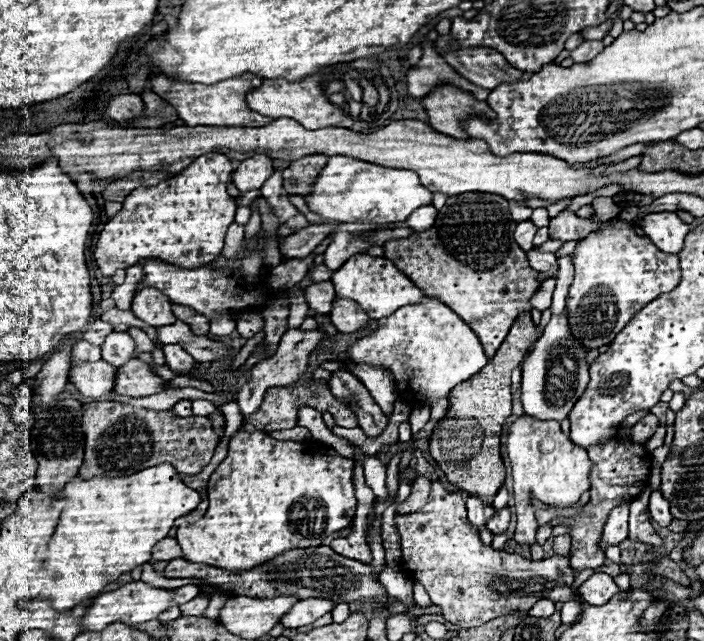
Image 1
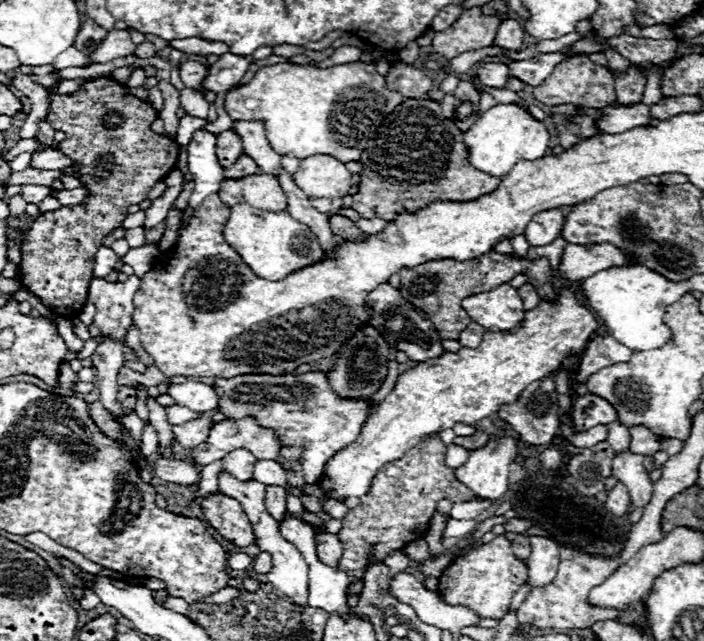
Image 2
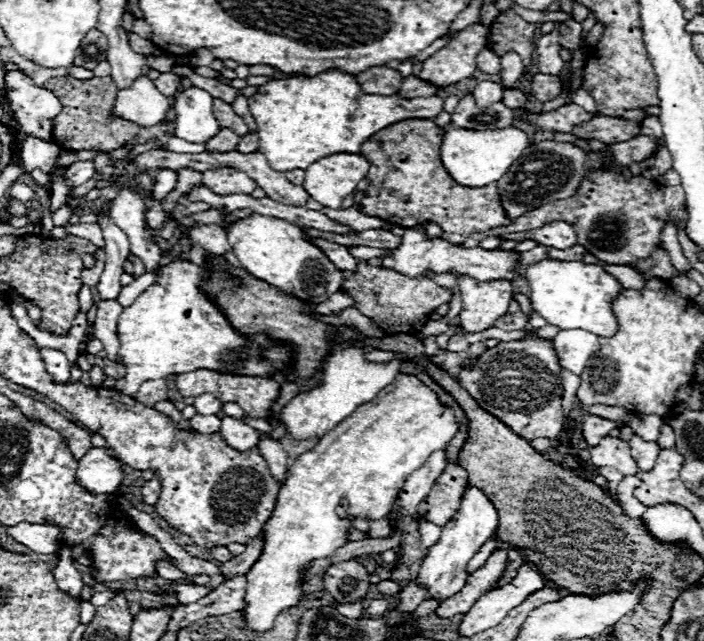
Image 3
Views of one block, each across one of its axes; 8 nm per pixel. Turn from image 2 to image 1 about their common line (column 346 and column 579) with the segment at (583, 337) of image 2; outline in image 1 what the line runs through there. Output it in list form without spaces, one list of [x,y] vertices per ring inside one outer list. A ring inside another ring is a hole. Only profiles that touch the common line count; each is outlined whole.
[[[520,416],[508,426],[508,458],[512,462],[514,480],[514,500],[516,500],[516,532],[514,540],[518,544],[534,544],[538,523],[535,518],[534,502],[570,506],[590,490],[590,468],[592,462],[582,446],[572,444],[572,440],[560,430],[556,420],[536,420],[532,416]]]

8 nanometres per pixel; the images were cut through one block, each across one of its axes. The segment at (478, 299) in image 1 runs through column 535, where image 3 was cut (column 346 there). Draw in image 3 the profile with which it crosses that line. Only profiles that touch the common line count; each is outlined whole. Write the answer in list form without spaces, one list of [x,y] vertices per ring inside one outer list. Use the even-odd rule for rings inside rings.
[[[358,262],[358,272],[346,272],[346,280],[342,284],[342,290],[354,300],[354,306],[362,316],[368,316],[378,328],[382,328],[386,334],[416,334],[428,320],[430,314],[442,306],[448,304],[452,294],[450,290],[440,288],[432,280],[418,276],[408,278],[400,272],[370,266],[366,262]]]

